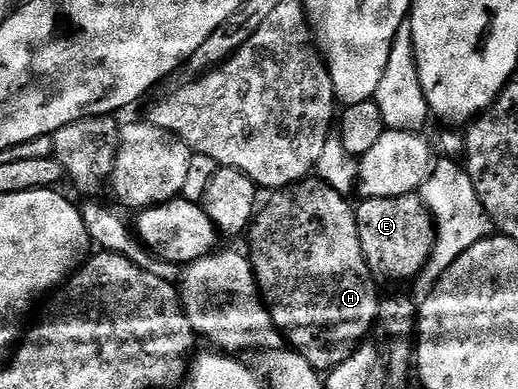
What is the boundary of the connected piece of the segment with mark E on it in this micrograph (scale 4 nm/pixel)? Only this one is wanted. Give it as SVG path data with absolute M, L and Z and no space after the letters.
M413 193L388 196L384 199L363 198L357 203L354 215L356 216L356 228L360 228L360 248L364 248L364 260L372 272L374 281L379 284L385 284L385 282L412 283L426 264L425 257L417 258L414 255L414 245L419 242L424 248L429 247L432 242L432 227L434 226L434 218L419 195Z

